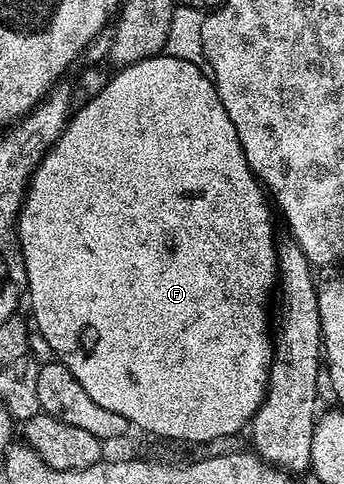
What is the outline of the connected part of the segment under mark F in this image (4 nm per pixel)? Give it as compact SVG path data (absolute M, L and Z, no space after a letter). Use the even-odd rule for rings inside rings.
M160 53L153 59L143 59L116 70L108 78L105 89L70 116L60 139L40 161L27 186L18 222L31 311L44 341L55 354L52 356L70 369L73 377L81 381L81 389L85 389L97 405L121 413L121 417L151 435L181 439L185 443L211 443L214 439L235 435L252 422L262 405L270 381L273 352L273 333L271 337L267 328L267 302L279 278L277 230L271 224L272 204L262 182L251 170L239 140L239 130L220 101L214 82L203 76L199 66L198 62Z

